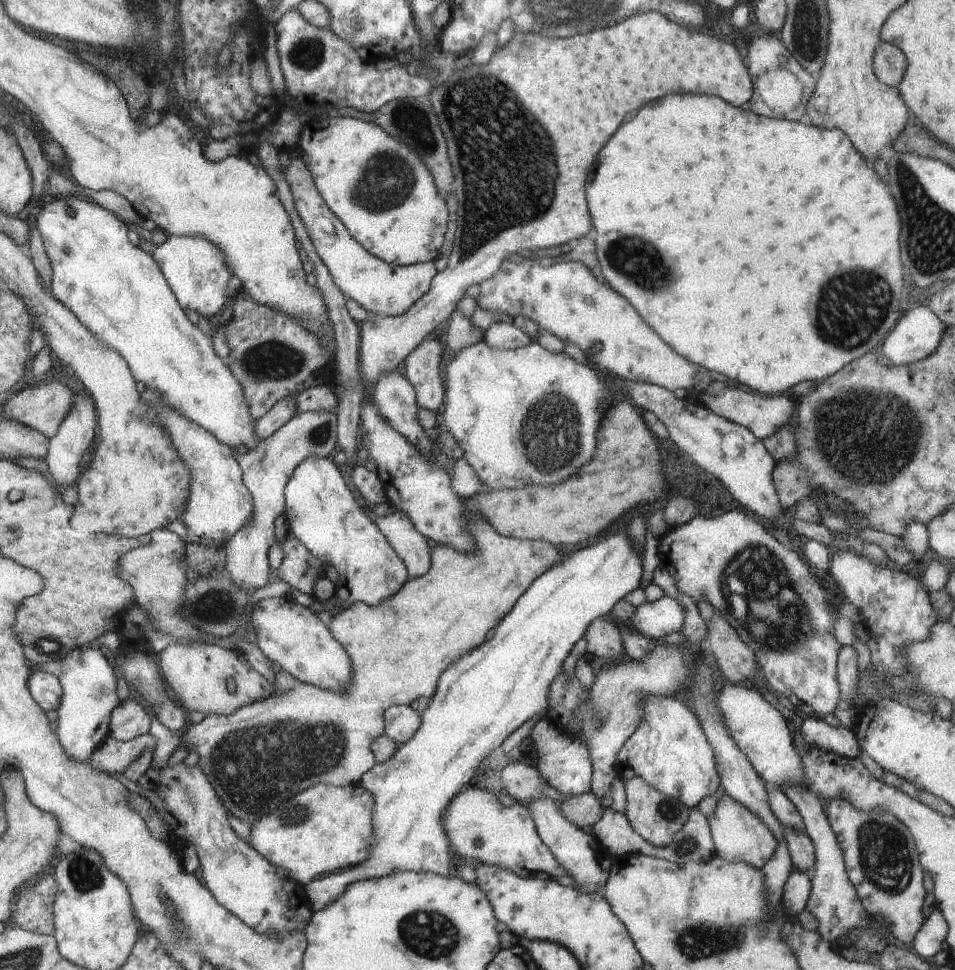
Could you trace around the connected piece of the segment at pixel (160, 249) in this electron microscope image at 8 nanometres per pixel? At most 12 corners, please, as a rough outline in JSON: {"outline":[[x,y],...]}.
{"outline":[[169,235],[152,258],[183,309],[210,318],[231,272],[204,236]]}

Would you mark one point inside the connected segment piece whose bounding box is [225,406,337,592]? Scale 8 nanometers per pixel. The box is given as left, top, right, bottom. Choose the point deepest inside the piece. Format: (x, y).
(266, 470)

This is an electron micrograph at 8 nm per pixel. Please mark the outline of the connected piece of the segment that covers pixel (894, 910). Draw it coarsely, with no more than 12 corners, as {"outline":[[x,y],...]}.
{"outline":[[827,800],[866,912],[910,947],[927,892],[915,840],[890,811]]}

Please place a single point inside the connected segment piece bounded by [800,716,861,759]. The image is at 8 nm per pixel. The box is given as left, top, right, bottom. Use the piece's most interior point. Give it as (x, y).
(839, 740)

